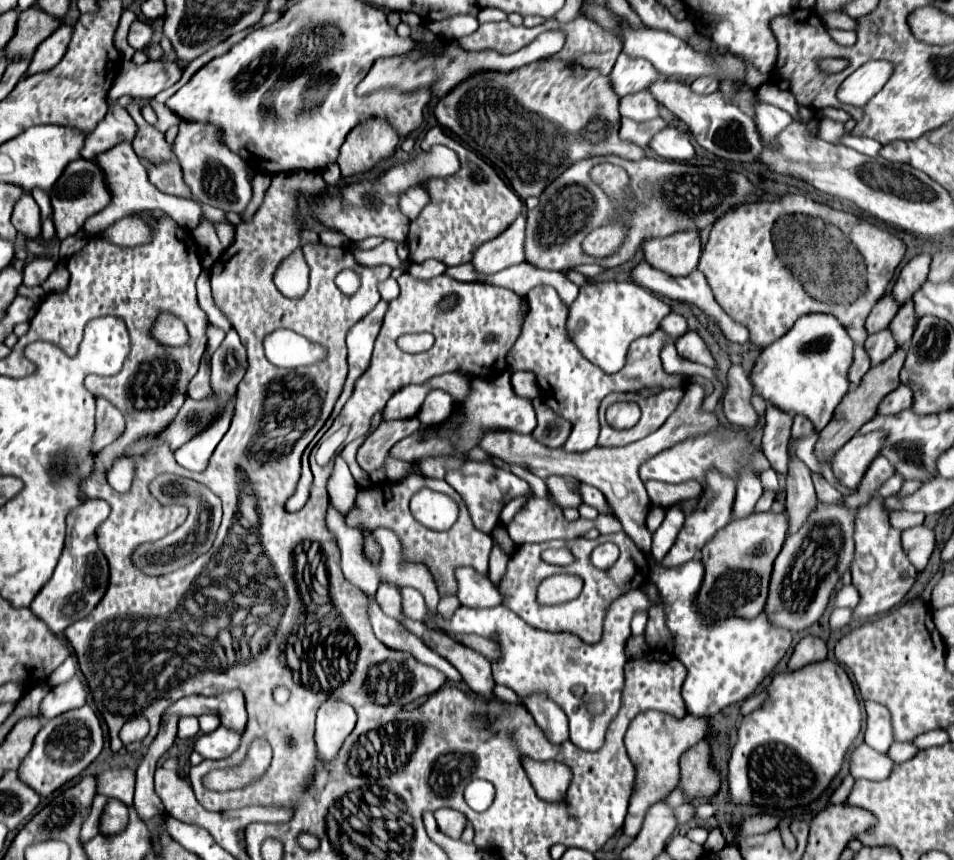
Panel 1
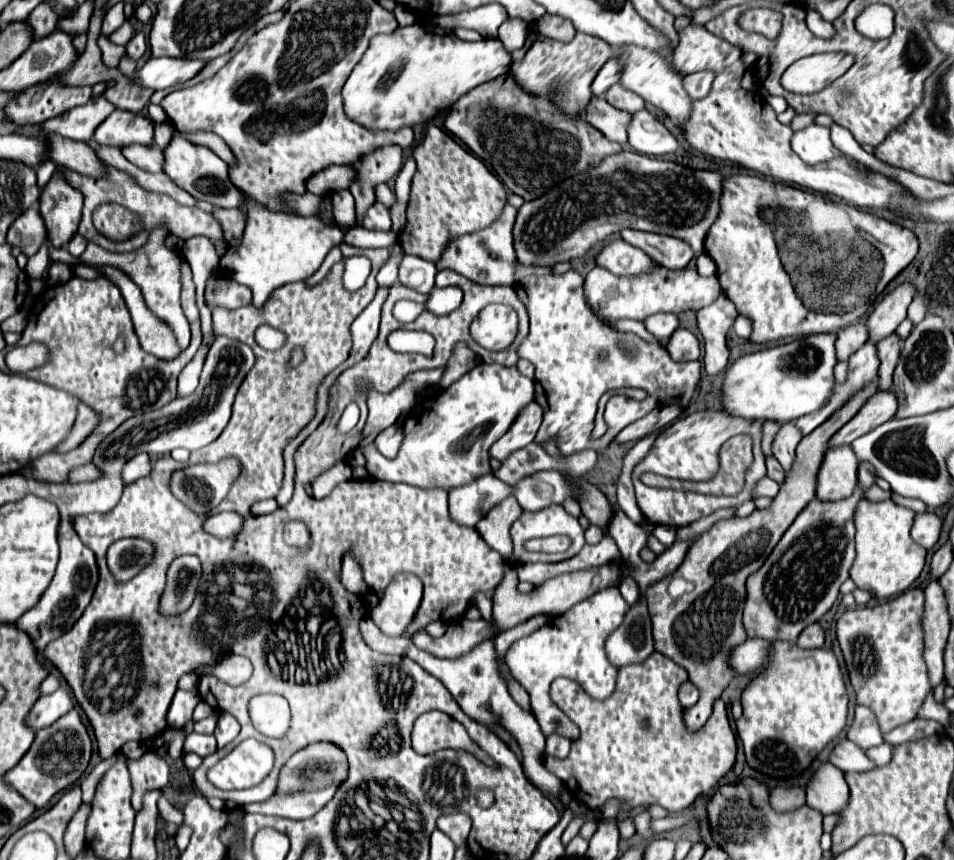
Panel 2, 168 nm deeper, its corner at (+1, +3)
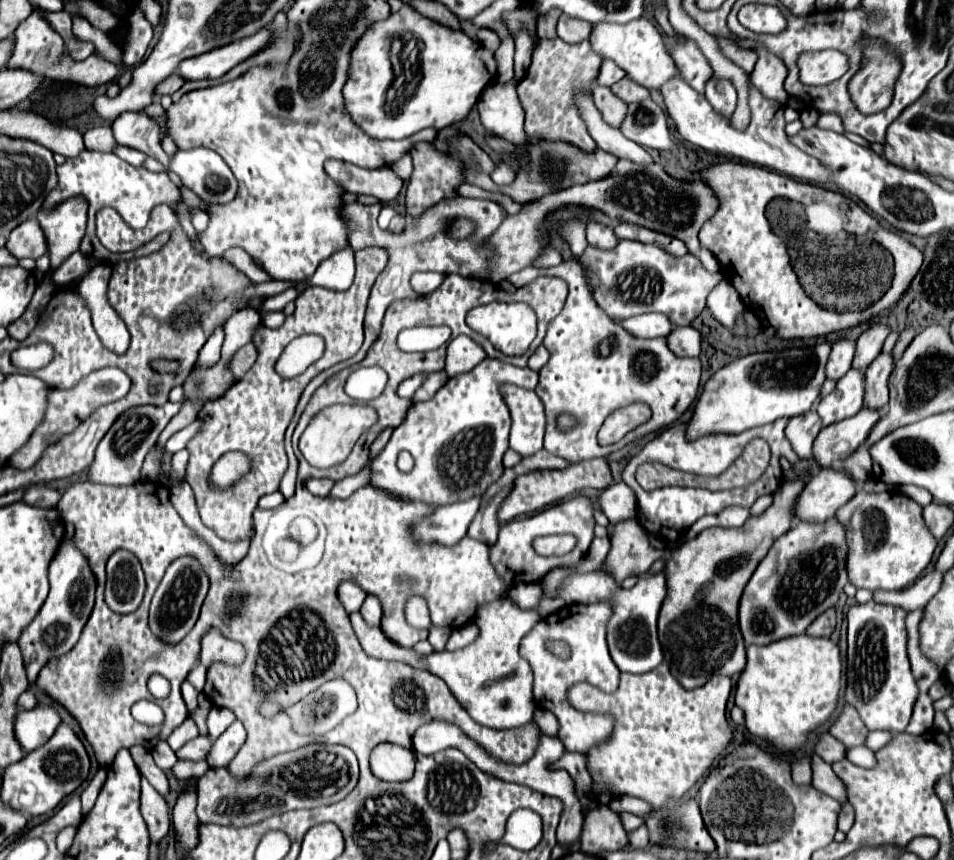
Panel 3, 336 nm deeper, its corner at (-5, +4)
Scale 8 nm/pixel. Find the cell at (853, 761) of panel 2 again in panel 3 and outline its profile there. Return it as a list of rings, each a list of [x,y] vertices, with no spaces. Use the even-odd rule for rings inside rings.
[[[825,733],[825,735],[821,737],[821,741],[817,743],[817,747],[815,747],[815,753],[817,753],[823,761],[837,763],[837,761],[845,759],[847,747],[845,747],[839,739],[835,739],[835,737],[831,737],[829,733]]]

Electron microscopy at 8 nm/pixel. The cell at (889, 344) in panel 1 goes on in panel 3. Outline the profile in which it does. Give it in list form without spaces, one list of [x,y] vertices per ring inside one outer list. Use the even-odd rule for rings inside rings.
[[[849,369],[839,381],[835,391],[825,395],[817,403],[817,413],[823,427],[853,417],[865,399],[865,371],[863,369]]]

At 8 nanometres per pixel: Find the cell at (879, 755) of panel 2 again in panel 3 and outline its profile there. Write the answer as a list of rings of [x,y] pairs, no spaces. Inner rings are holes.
[[[865,745],[861,747],[851,747],[849,749],[849,761],[853,761],[855,765],[859,767],[865,767],[865,769],[873,769],[877,765],[877,757],[875,757],[875,751],[867,749]]]

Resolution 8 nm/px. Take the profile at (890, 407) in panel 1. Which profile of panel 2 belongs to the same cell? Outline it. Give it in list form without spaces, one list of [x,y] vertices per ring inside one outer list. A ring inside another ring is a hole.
[[[877,392],[873,394],[863,408],[843,426],[839,428],[831,440],[829,440],[829,448],[835,446],[843,446],[843,444],[851,444],[855,438],[871,432],[875,426],[881,426],[883,422],[891,420],[897,412],[897,400],[895,400],[895,392]]]

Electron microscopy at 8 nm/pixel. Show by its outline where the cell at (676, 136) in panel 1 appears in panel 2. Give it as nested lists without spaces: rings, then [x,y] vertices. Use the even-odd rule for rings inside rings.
[[[645,108],[633,114],[627,134],[629,134],[629,144],[637,152],[647,156],[651,154],[665,156],[679,148],[675,136],[659,120],[655,120]]]

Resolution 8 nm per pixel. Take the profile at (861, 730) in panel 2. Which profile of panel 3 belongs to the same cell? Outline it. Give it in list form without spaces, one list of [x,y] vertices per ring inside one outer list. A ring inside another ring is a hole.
[[[847,705],[839,719],[835,721],[835,725],[829,729],[829,733],[833,737],[837,737],[839,741],[845,741],[847,747],[857,747],[857,745],[863,745],[865,739],[867,739],[867,733],[869,729],[865,727],[865,723],[861,721],[861,715],[855,707]]]

